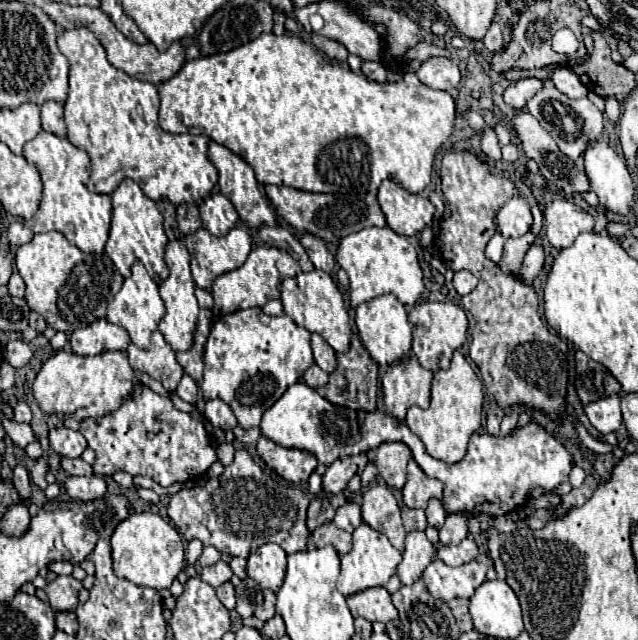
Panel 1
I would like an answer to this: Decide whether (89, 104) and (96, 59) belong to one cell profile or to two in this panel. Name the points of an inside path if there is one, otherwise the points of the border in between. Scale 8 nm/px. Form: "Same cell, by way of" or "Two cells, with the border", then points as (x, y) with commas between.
Same cell, by way of (88, 103)

